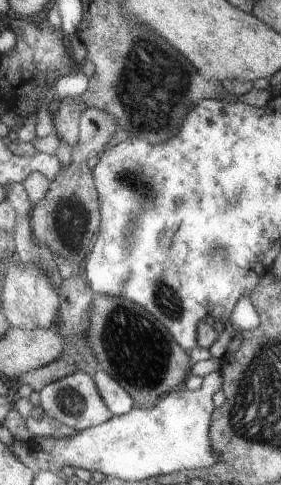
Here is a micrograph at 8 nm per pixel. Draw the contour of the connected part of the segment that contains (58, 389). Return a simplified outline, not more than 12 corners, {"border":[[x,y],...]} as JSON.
{"border":[[76,372],[39,391],[43,412],[82,431],[114,413],[93,376]]}

